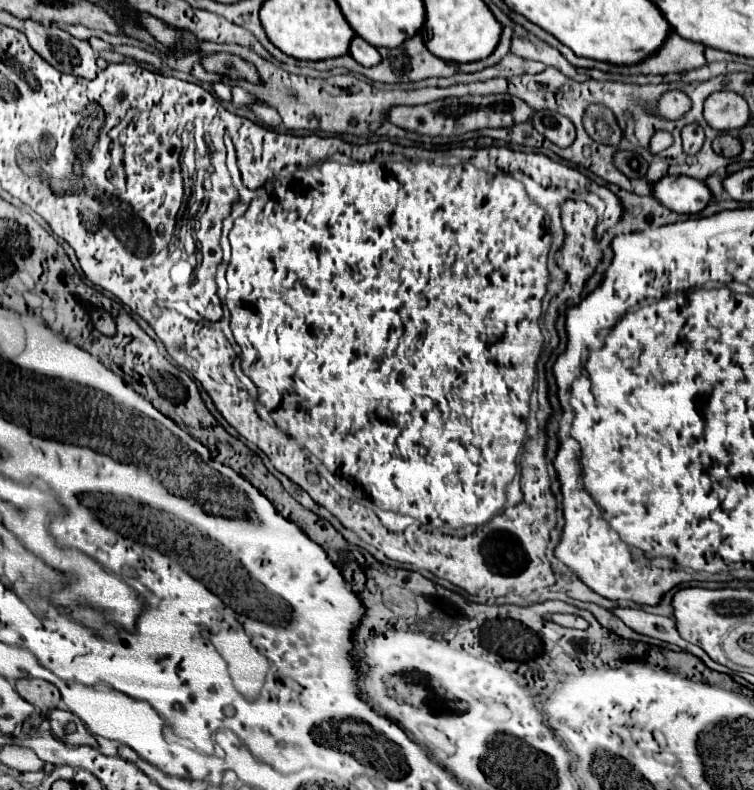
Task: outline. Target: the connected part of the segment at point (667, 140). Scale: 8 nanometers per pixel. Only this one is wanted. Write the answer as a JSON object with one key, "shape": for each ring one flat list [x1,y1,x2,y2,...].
{"shape":[[656,132,652,138,650,138,650,152,662,152,666,146,672,144,672,136,668,132]]}

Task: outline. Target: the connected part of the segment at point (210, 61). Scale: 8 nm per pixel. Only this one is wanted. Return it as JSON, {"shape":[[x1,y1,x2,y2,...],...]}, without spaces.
{"shape":[[214,52,214,54,202,54,202,66,206,72,228,76,228,78,244,78,252,84,262,84,262,78,252,66,252,62,246,62,244,58,230,54,230,52]]}

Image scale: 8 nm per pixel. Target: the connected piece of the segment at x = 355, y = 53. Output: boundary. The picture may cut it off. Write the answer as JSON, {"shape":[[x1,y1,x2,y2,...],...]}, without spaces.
{"shape":[[354,38,354,40,352,40,350,56,352,56,356,62,360,62,362,66,376,66,376,64,382,62,380,52,378,52,372,44,364,42,364,38]]}

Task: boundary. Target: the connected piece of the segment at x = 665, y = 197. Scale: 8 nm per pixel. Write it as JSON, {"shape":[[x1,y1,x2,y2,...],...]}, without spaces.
{"shape":[[664,176,652,184,652,198,678,214,696,214,712,200,704,182,688,176]]}

